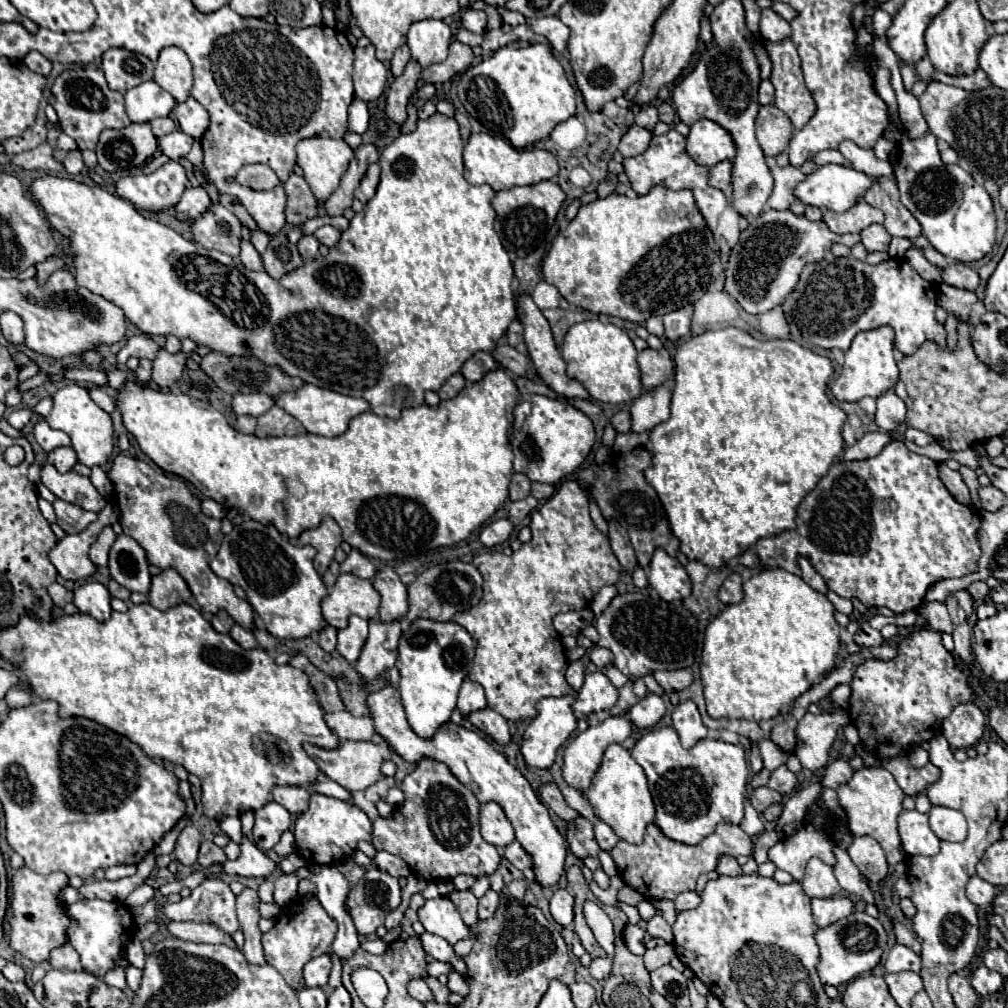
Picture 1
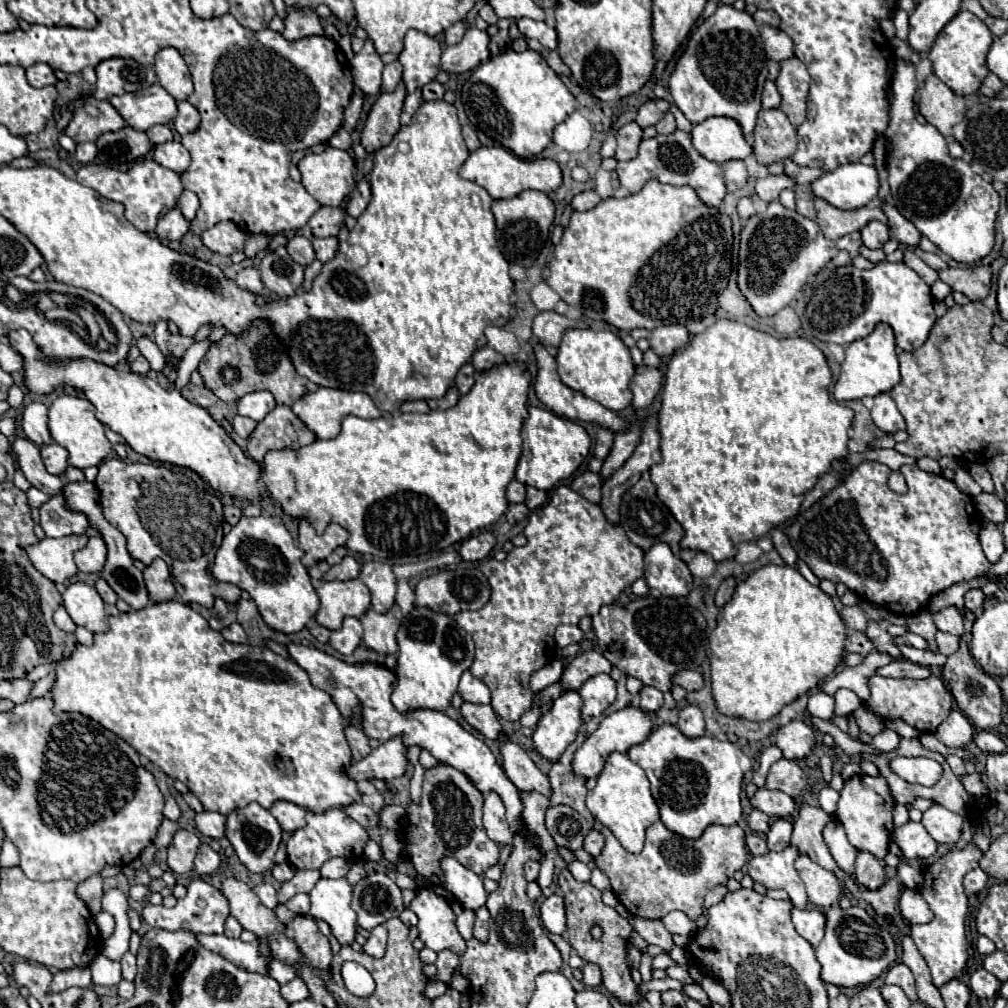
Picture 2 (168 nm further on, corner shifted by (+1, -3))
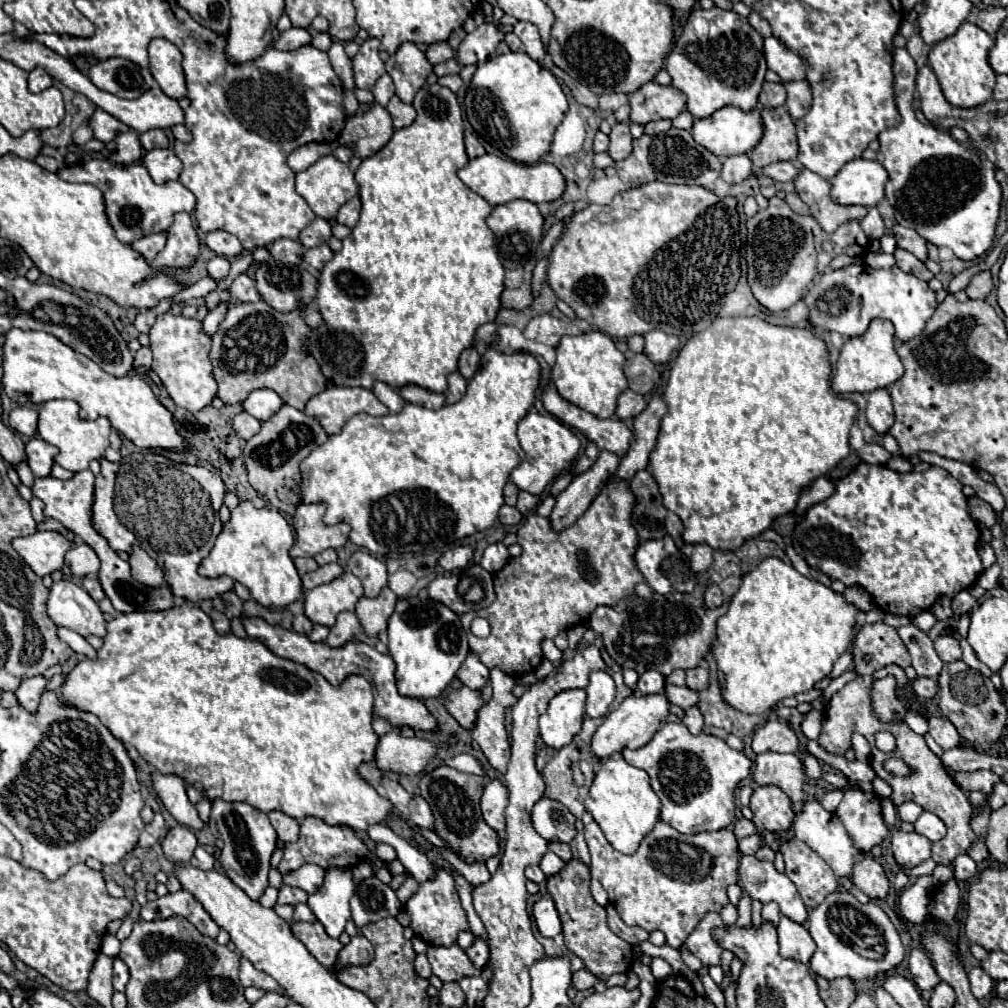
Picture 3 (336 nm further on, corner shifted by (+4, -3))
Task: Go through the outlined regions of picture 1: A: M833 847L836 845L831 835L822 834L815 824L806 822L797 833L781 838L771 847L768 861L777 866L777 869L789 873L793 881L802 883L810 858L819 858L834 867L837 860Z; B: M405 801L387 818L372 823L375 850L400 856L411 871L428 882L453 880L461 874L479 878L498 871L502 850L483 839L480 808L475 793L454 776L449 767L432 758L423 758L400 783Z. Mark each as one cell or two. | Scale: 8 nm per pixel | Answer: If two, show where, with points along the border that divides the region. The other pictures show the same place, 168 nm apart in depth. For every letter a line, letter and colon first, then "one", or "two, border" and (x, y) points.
A: one
B: one

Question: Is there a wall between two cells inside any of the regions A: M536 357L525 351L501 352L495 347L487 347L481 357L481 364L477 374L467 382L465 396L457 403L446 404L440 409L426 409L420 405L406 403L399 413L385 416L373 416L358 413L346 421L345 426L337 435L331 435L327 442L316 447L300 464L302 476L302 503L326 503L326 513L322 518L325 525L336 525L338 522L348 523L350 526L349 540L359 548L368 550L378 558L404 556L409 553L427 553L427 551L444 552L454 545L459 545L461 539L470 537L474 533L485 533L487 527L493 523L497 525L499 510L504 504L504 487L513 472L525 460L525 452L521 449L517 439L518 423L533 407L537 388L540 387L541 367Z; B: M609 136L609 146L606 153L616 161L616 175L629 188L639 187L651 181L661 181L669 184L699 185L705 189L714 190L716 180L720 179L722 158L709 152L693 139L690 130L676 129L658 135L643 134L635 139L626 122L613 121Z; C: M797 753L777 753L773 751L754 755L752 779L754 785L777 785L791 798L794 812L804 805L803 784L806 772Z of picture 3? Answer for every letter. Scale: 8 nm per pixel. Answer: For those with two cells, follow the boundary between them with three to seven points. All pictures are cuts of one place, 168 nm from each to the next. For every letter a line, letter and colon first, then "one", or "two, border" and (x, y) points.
A: one
B: two, border (632, 138), (631, 152), (625, 158), (616, 162)
C: one

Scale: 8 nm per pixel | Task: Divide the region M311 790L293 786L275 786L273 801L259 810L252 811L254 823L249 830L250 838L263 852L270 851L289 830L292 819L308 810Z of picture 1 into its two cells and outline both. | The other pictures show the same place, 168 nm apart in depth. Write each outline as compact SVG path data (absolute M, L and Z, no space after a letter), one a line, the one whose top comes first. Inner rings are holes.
M275 786L272 791L273 801L281 804L292 817L299 817L308 810L311 790L293 786Z
M271 801L259 810L252 811L254 823L249 830L250 838L263 852L270 851L292 824L292 815L281 804Z

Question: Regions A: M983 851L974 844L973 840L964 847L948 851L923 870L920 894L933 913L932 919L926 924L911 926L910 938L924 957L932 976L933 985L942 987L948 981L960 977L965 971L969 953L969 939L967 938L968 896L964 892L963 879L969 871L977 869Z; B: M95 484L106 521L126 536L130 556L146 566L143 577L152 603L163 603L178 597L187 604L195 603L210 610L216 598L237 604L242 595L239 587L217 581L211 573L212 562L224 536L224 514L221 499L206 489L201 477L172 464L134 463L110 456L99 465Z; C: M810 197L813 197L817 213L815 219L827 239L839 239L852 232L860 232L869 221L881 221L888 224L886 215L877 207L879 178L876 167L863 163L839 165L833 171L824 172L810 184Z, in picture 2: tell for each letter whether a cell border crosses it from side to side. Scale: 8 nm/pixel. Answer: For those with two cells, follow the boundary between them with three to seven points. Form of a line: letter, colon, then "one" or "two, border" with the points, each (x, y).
A: one
B: two, border (146, 566), (155, 558), (161, 558), (169, 569), (177, 596)
C: two, border (813, 198), (822, 198), (841, 209), (852, 209), (863, 206), (866, 203), (873, 203)

